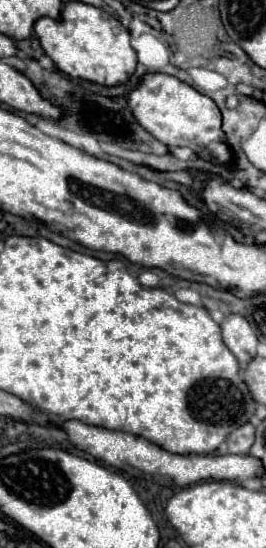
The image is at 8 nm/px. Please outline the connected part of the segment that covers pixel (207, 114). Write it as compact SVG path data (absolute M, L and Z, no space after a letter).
M164 73L144 75L140 87L128 95L128 105L136 113L136 121L140 121L140 125L144 125L144 129L148 129L148 133L152 133L164 145L190 147L196 155L204 159L208 153L218 165L232 165L234 155L230 145L226 143L222 113L218 105L210 97L198 93L188 83Z

